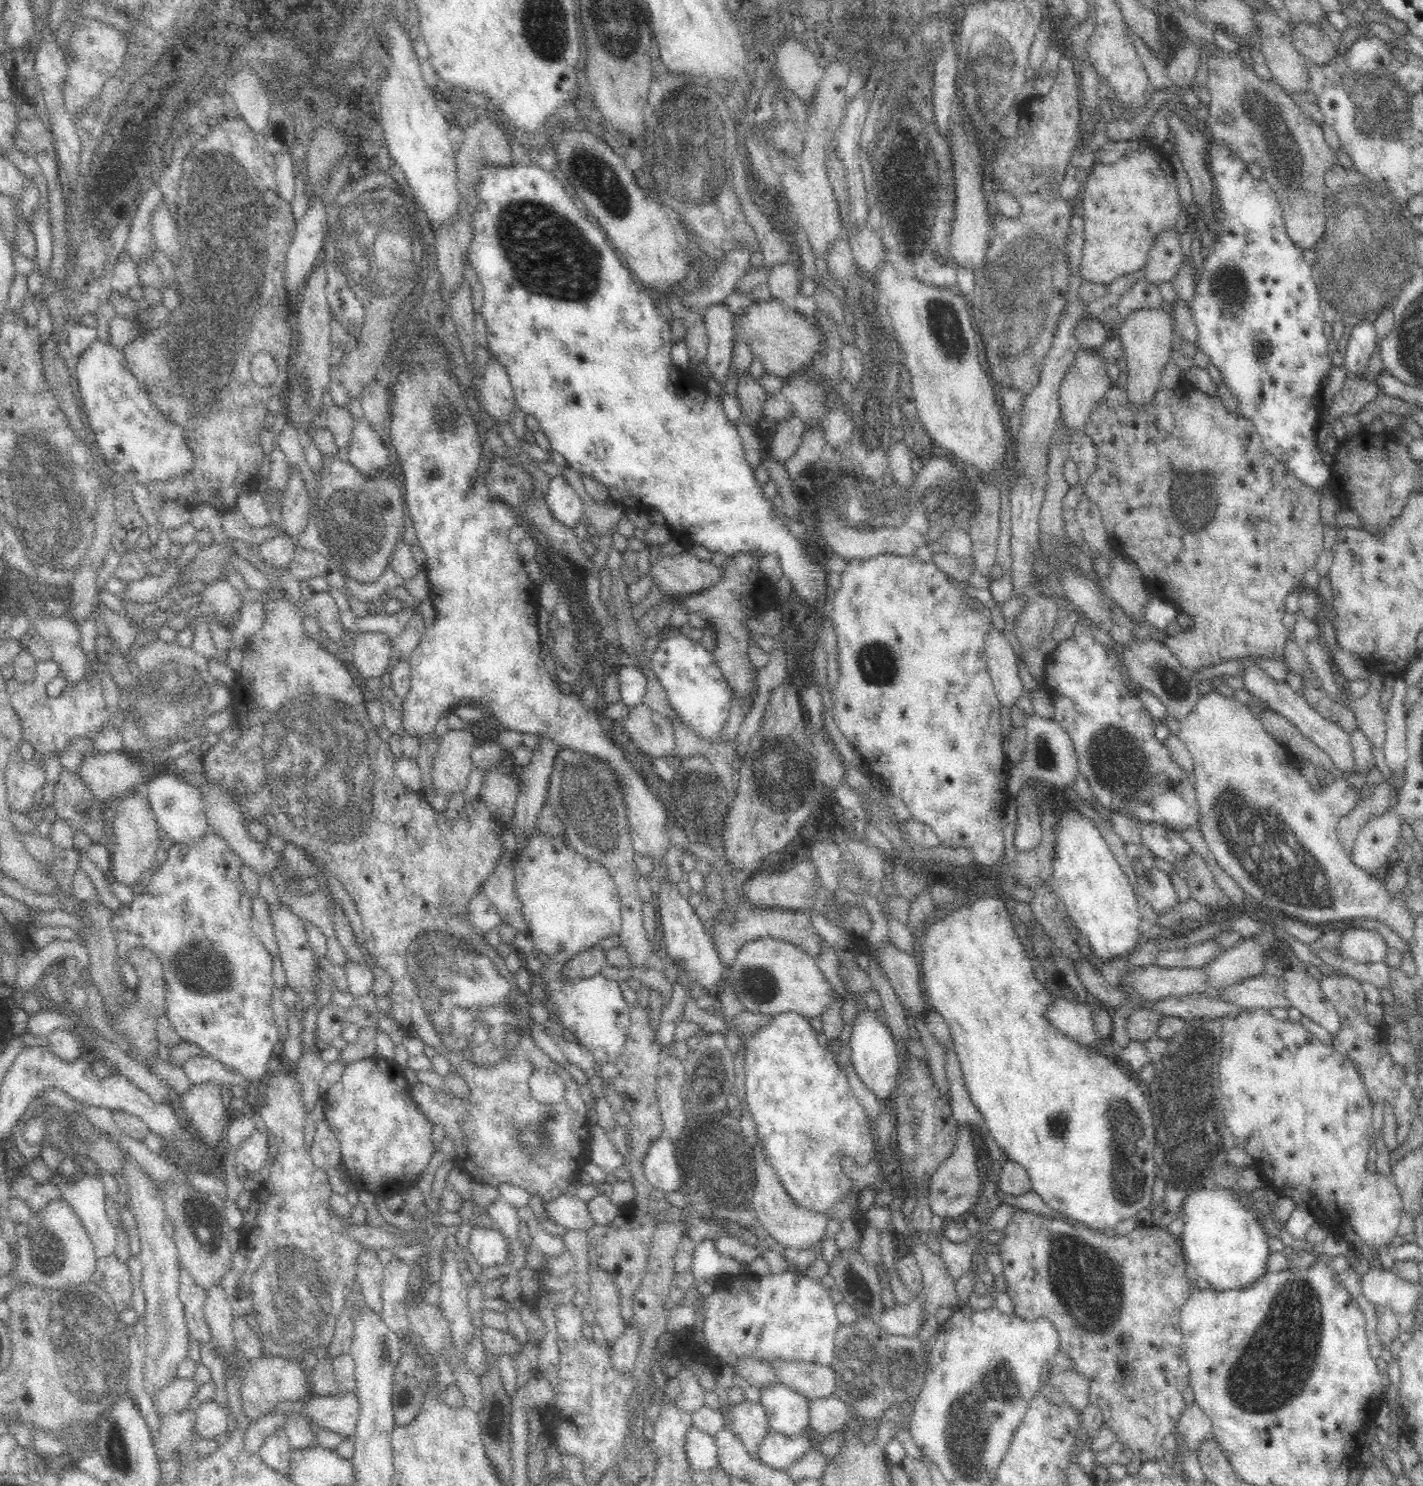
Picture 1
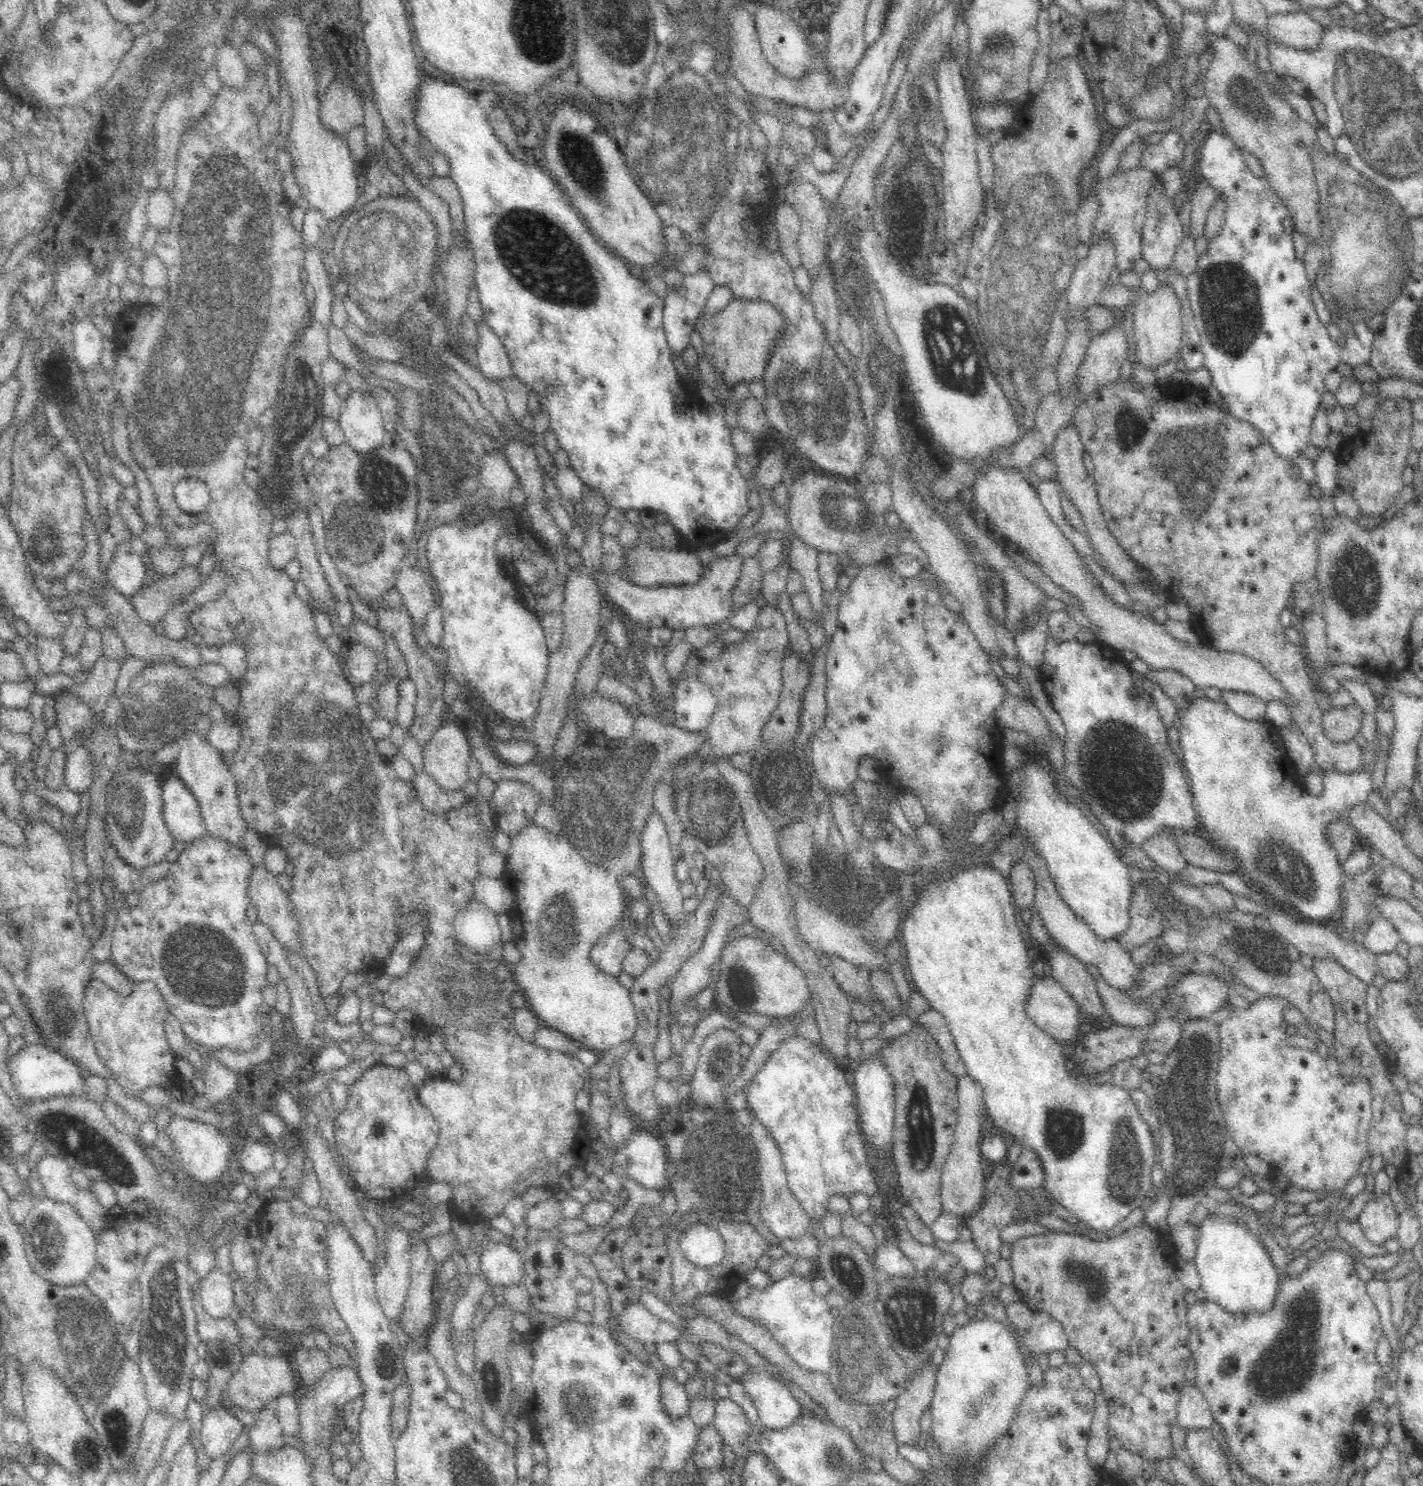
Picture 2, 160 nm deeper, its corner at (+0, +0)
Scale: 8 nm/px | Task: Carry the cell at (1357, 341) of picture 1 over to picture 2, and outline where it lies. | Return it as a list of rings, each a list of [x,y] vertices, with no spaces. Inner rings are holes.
[[[1213,130],[1204,138],[1198,149],[1200,157],[1197,158],[1197,174],[1203,176],[1217,194],[1223,196],[1223,198],[1227,200],[1227,209],[1220,232],[1218,232],[1214,238],[1208,240],[1206,254],[1202,254],[1202,256],[1199,257],[1196,264],[1196,270],[1194,270],[1190,276],[1187,276],[1185,289],[1187,290],[1187,298],[1190,304],[1190,310],[1192,311],[1192,324],[1196,325],[1200,336],[1203,365],[1210,374],[1210,384],[1218,390],[1221,402],[1228,408],[1228,414],[1237,418],[1238,421],[1246,422],[1253,428],[1256,428],[1262,433],[1266,440],[1268,440],[1268,443],[1270,443],[1276,455],[1280,455],[1280,457],[1292,461],[1292,463],[1300,469],[1302,479],[1313,483],[1315,480],[1315,462],[1305,460],[1301,453],[1309,444],[1311,425],[1313,419],[1318,414],[1318,409],[1322,405],[1321,398],[1322,394],[1325,392],[1325,378],[1328,376],[1329,372],[1336,370],[1340,363],[1347,363],[1352,367],[1360,366],[1360,364],[1369,364],[1372,344],[1376,332],[1372,331],[1368,325],[1366,325],[1365,321],[1359,321],[1357,324],[1352,324],[1350,326],[1348,338],[1344,346],[1340,346],[1338,340],[1334,341],[1330,335],[1328,335],[1326,325],[1320,322],[1318,315],[1316,315],[1316,311],[1314,311],[1312,293],[1310,293],[1311,280],[1308,278],[1304,263],[1296,258],[1296,250],[1294,248],[1294,242],[1292,241],[1292,233],[1295,232],[1295,230],[1292,229],[1289,211],[1285,204],[1278,198],[1276,191],[1269,185],[1267,179],[1257,177],[1250,169],[1248,169],[1236,147],[1237,146],[1230,137],[1227,135],[1220,135],[1220,133]]]

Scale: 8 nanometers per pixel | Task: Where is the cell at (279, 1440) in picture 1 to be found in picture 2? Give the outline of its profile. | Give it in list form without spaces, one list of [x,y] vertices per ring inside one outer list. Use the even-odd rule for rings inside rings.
[[[270,1400],[254,1416],[254,1422],[248,1426],[248,1443],[254,1451],[265,1452],[281,1448],[283,1433],[277,1418],[277,1402]]]

